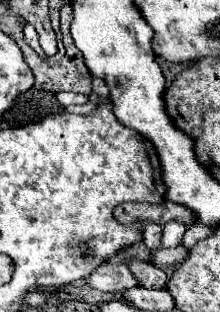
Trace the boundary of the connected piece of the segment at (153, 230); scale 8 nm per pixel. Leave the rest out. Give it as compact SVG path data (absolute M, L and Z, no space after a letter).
M142 222L143 242L149 250L160 248L160 236L162 236L162 226L152 224L152 222Z

